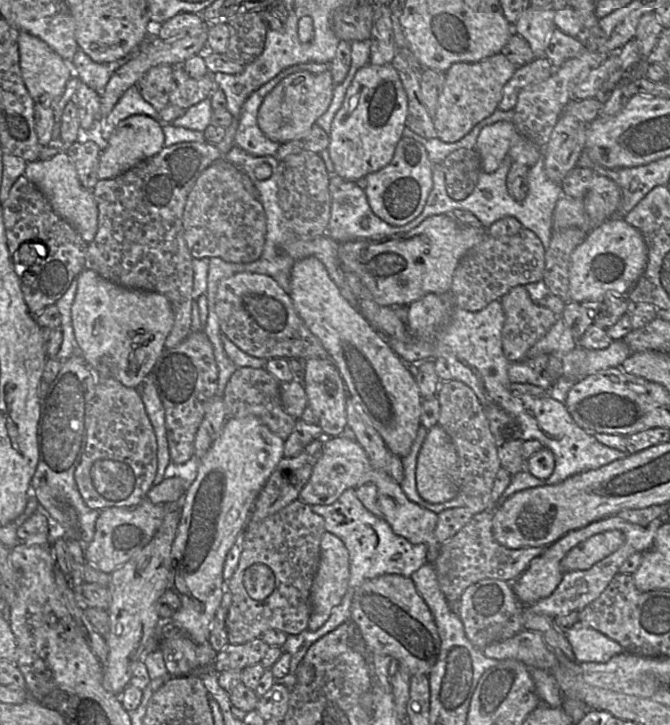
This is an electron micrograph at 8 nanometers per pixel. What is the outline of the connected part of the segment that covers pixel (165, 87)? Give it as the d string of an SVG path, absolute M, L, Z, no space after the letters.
M159 65L151 68L136 85L143 99L158 113L170 104L173 88L173 67Z

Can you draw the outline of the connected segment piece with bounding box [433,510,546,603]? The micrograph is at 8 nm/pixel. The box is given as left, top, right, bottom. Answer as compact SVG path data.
M492 510L475 514L452 538L441 544L433 564L439 588L449 603L459 603L466 588L483 579L514 582L530 562L544 552L546 547L509 549L500 545L492 533L492 519Z

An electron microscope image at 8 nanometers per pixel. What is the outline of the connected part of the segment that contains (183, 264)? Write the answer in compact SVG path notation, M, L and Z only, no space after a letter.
M178 143L170 147L165 147L154 157L149 158L140 164L133 167L131 170L121 174L120 176L108 179L99 180L93 190L93 194L98 207L98 230L96 236L92 242L87 246L87 252L85 257L84 268L89 270L94 270L101 277L109 280L120 286L134 289L142 290L148 292L156 292L164 295L171 303L172 311L174 314L174 324L167 336L164 347L166 349L173 348L180 344L191 332L191 321L192 321L192 290L193 290L193 266L192 266L192 256L189 253L186 242L183 237L183 211L188 198L195 182L210 165L217 162L218 160L224 159L224 156L216 148L215 144L210 143Z

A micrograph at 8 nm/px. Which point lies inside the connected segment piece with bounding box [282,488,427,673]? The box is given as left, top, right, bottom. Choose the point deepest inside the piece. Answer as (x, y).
(374, 550)

